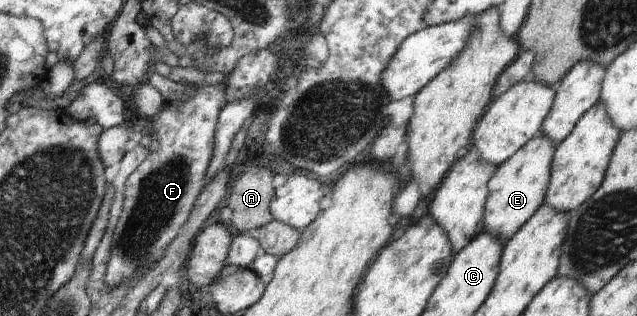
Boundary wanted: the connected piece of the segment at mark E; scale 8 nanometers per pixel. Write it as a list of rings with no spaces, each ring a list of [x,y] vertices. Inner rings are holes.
[[[541,132],[507,162],[498,166],[488,184],[489,196],[484,218],[485,231],[507,241],[513,238],[541,208],[548,196],[549,185],[552,184],[552,166],[556,148],[556,144]]]

